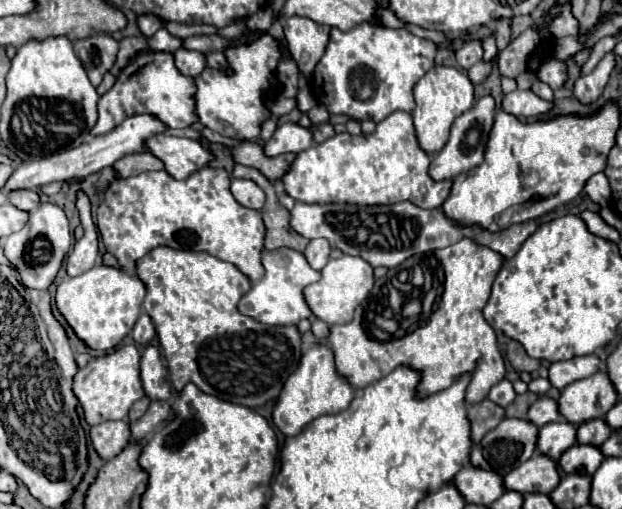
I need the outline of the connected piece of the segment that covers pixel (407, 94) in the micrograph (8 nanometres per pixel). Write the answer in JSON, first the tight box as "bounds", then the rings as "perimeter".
{"bounds":[311,23,437,123],"perimeter":[[[363,23],[361,27],[355,27],[353,31],[339,31],[331,29],[329,43],[325,49],[325,55],[317,63],[311,79],[311,91],[319,103],[327,107],[329,113],[347,115],[351,119],[363,121],[371,119],[379,123],[393,111],[413,111],[415,99],[413,99],[413,87],[415,83],[433,67],[437,47],[433,41],[419,39],[407,29],[389,29],[379,23]]]}

